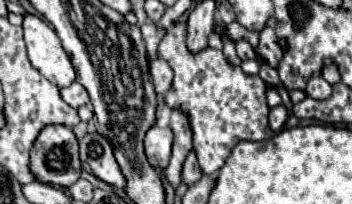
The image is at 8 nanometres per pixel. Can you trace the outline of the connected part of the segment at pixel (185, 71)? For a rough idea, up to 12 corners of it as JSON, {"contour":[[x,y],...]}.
{"contour":[[177,23],[159,45],[165,95],[187,113],[201,171],[265,141],[267,87],[217,49],[191,55]]}

